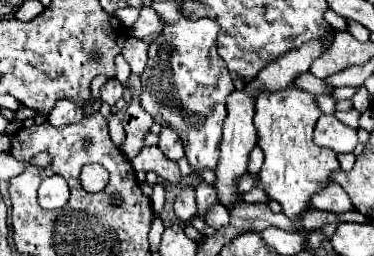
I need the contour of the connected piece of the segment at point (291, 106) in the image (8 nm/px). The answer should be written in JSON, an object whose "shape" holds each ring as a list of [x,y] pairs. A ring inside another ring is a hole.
{"shape":[[[295,83],[281,91],[261,91],[257,95],[255,127],[259,131],[259,147],[265,153],[259,181],[265,193],[283,205],[283,213],[291,221],[299,221],[303,211],[311,209],[311,195],[325,189],[329,185],[331,171],[339,169],[335,151],[313,143],[313,129],[321,115],[317,95],[297,87]]]}

